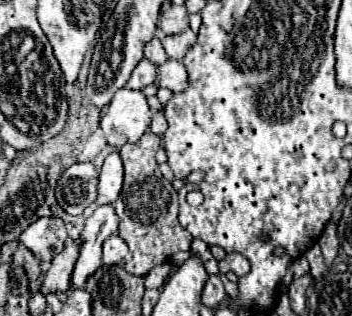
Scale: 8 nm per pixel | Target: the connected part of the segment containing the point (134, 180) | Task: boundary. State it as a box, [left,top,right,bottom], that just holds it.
[115,131,193,275]

